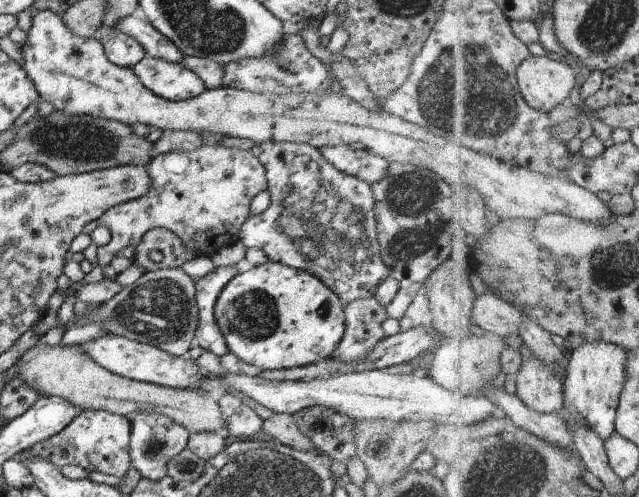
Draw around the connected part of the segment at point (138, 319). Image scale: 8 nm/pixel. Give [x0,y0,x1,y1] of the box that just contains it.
[72,267,197,356]

